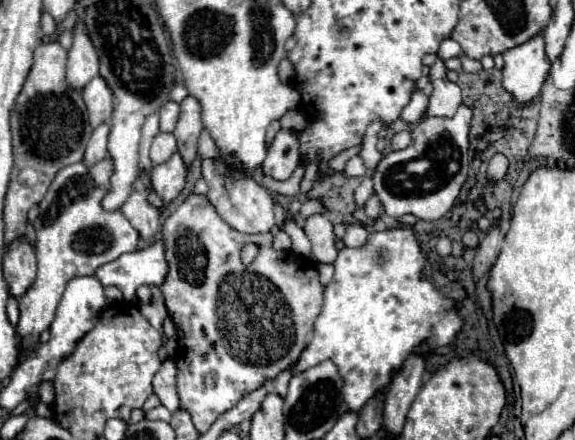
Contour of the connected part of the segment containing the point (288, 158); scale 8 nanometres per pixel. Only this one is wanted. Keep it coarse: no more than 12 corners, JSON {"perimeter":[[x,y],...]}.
{"perimeter":[[281,128],[261,168],[287,180],[299,166],[295,132]]}

